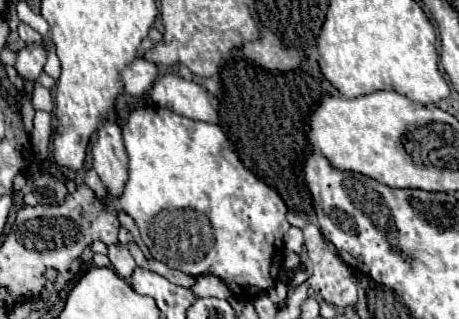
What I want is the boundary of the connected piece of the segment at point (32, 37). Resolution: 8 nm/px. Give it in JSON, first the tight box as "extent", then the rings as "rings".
{"extent":[18,22,42,44],"rings":[[[20,22],[20,24],[18,24],[18,34],[20,34],[20,38],[22,38],[26,44],[42,40],[42,36],[40,36],[36,30],[32,30],[28,24],[24,24],[24,22]]]}

